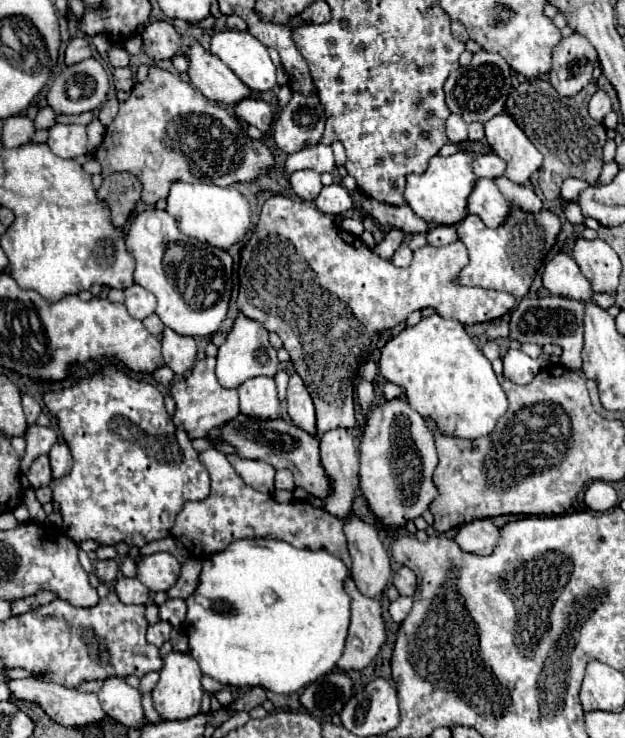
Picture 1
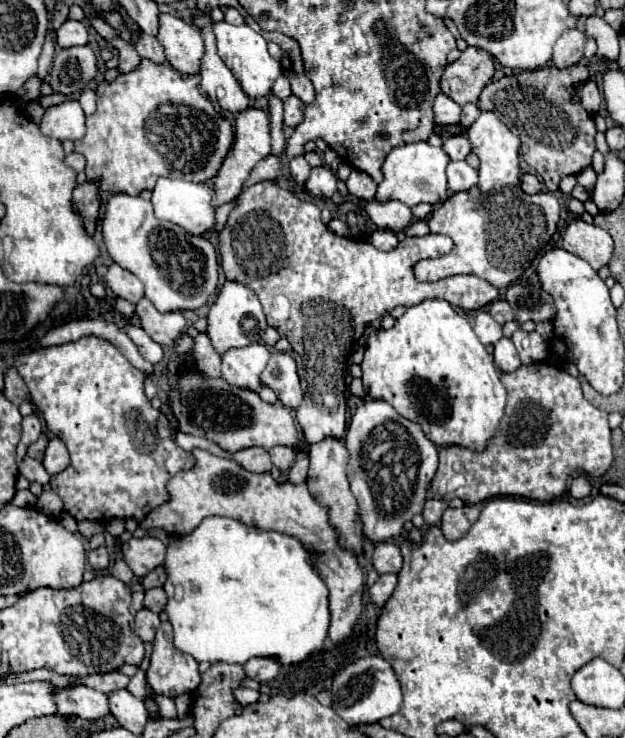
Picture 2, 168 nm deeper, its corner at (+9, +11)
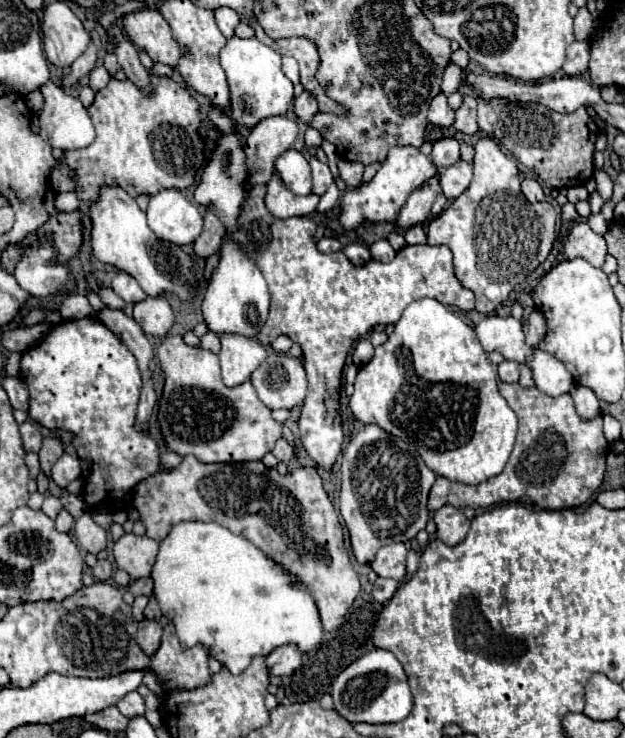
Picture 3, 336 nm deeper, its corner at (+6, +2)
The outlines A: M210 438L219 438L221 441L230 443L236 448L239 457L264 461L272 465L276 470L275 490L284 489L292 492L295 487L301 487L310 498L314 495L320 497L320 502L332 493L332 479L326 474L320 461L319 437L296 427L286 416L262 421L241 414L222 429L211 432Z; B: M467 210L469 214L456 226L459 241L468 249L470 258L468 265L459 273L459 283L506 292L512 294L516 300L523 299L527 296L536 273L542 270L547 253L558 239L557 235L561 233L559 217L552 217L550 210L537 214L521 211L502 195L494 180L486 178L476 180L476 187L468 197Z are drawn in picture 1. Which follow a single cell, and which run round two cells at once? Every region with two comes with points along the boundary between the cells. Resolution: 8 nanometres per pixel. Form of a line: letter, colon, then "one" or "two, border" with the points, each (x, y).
A: two, border (276, 470), (286, 468), (292, 474), (295, 486)
B: two, border (513, 206), (505, 221), (496, 228), (487, 226), (475, 214), (469, 214)

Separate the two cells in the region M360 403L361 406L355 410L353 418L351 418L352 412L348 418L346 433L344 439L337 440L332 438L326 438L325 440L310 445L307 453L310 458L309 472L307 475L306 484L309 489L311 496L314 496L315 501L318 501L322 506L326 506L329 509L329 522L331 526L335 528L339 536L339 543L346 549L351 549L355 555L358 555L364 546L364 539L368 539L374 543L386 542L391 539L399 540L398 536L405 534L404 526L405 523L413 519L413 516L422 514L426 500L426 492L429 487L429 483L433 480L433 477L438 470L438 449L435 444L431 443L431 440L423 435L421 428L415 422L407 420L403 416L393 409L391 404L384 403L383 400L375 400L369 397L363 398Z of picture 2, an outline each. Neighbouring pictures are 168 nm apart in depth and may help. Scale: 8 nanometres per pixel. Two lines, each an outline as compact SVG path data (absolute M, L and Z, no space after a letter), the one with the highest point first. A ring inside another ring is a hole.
M369 397L363 398L360 403L363 404L355 410L353 418L351 418L351 412L344 435L344 443L348 451L347 480L357 501L364 539L374 543L386 542L391 539L397 541L399 534L401 536L405 534L405 523L412 520L413 516L422 514L427 488L438 470L438 449L435 444L431 443L431 440L423 435L418 424L400 416L391 404Z
M326 438L317 444L310 445L307 453L310 458L306 479L309 493L314 496L315 501L329 509L329 522L338 533L339 543L358 555L364 546L364 535L359 521L357 501L350 490L346 476L348 451L344 439Z

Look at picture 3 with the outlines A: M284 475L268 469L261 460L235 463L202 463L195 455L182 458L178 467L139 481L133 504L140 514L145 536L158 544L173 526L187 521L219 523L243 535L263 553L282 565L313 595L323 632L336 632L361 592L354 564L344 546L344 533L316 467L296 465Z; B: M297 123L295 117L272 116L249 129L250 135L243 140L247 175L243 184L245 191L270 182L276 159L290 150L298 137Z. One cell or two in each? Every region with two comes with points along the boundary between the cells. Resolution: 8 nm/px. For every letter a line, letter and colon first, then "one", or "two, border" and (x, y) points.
A: one
B: one

